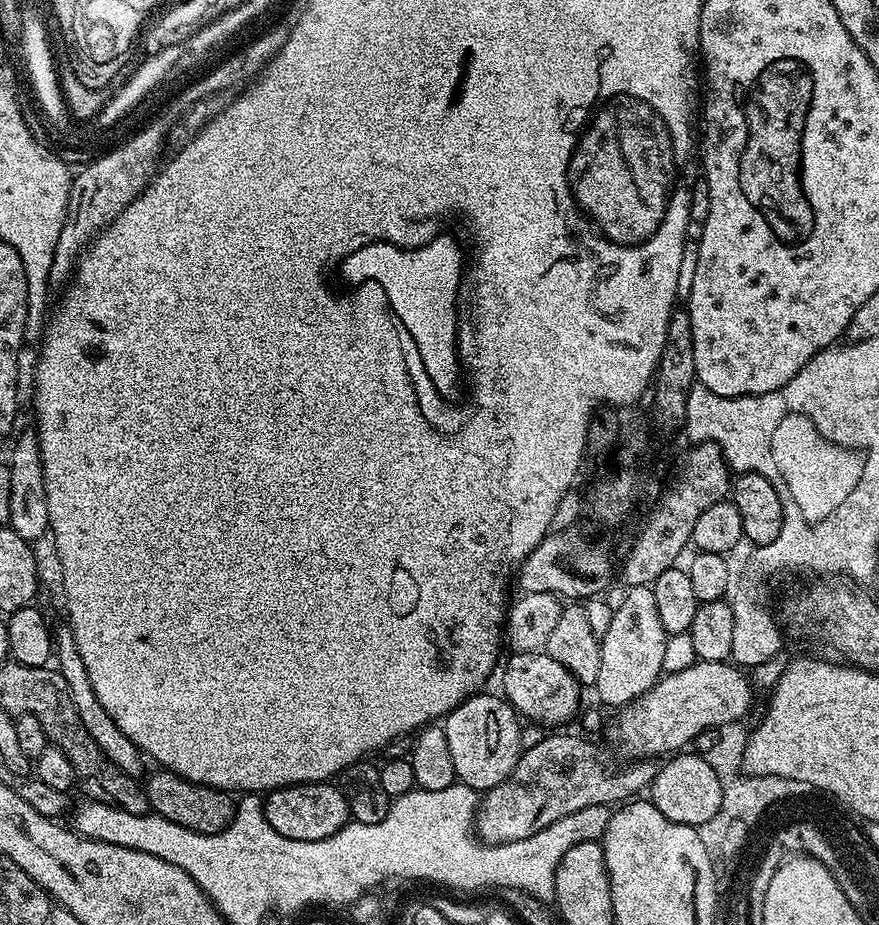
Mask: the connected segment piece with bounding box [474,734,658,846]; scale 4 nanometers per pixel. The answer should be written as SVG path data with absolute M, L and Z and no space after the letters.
M554 734L541 737L536 744L523 749L515 769L498 786L488 789L477 809L474 826L481 841L488 846L509 844L532 837L538 830L545 829L552 822L564 818L567 814L578 813L592 805L604 807L620 804L644 791L656 776L657 763L642 758L624 762L622 766L609 764L603 752L592 742L574 734Z

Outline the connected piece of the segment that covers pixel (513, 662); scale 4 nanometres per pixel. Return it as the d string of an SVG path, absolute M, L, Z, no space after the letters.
M547 651L539 652L512 652L503 665L504 689L503 695L509 704L525 721L536 726L544 724L564 724L580 708L580 691L582 685L579 680L562 666L562 662L554 662Z

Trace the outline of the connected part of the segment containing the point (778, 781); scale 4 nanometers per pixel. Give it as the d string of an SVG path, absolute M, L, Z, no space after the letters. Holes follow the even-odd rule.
M743 721L734 723L724 723L719 729L717 745L704 754L705 759L713 767L714 772L718 774L719 784L723 788L723 802L717 818L726 816L726 824L730 822L740 822L744 824L744 835L751 837L756 830L756 824L763 816L764 812L770 809L774 804L785 803L790 797L802 796L813 792L813 788L808 782L796 782L794 779L778 777L777 775L750 776L739 774L736 777L736 768L738 772L738 762L740 752L746 748L749 729ZM736 757L736 762L734 758Z

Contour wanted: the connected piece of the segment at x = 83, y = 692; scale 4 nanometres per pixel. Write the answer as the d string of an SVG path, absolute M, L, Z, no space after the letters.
M67 626L55 629L54 664L60 677L64 679L70 702L74 702L74 710L78 710L78 718L82 718L82 726L86 726L90 738L94 738L94 742L98 742L98 750L102 750L102 754L106 754L106 758L110 758L110 762L114 762L114 766L118 766L118 770L122 770L126 775L143 777L145 775L143 762L145 763L145 761L142 759L141 753L134 746L134 742L130 742L130 738L126 738L126 734L122 734L122 730L118 730L114 718L110 718L110 714L106 714L106 710L102 710L102 702L98 702L98 694L94 694L94 686L90 686L90 674L86 674L86 665L82 662L82 654L78 654L78 642L74 642L74 634Z

